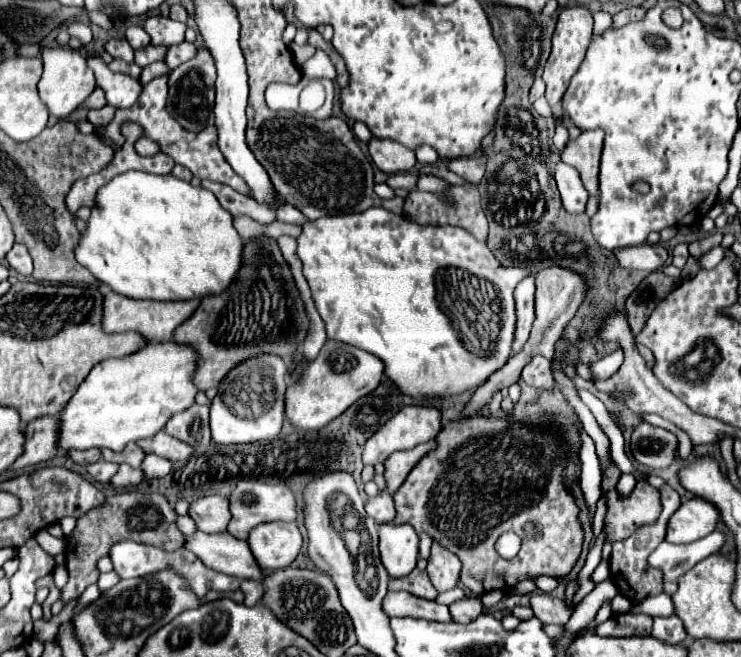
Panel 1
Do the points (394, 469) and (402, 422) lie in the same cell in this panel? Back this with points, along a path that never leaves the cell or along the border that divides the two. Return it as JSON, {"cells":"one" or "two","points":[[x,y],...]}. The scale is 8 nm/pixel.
{"cells":"two","points":[[384,464],[393,453],[414,449],[436,438]]}

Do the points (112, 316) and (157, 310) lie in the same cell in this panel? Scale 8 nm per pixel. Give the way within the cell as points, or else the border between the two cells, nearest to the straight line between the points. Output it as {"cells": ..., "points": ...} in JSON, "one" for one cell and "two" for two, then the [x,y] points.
{"cells":"one","points":[[134,309]]}

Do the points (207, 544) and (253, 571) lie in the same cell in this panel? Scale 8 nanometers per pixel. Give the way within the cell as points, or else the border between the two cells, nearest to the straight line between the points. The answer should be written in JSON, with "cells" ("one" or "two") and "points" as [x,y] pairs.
{"cells":"one","points":[[235,553]]}

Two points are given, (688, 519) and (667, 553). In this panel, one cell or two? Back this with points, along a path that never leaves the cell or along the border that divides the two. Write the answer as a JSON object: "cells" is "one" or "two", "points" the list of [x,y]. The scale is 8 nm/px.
{"cells":"two","points":[[666,540],[676,544],[692,543],[716,531]]}

